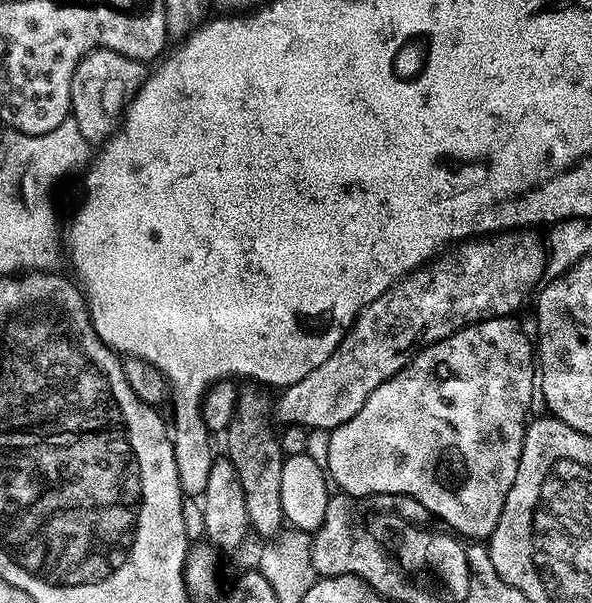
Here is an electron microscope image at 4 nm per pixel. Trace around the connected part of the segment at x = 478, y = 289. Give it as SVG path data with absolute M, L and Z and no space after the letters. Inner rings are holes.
M523 227L517 231L503 231L497 235L483 236L481 239L466 239L461 243L455 244L453 247L447 248L441 255L435 256L429 263L422 265L419 269L414 269L406 274L402 280L398 281L388 291L384 291L384 295L380 295L380 299L376 299L368 307L362 309L354 326L346 333L346 337L339 343L336 351L324 359L324 363L320 363L320 367L316 367L316 371L308 371L308 375L304 375L304 379L300 379L300 383L295 385L287 385L281 390L282 398L276 401L276 417L283 426L300 425L303 429L309 431L313 429L332 430L340 427L344 423L348 423L348 419L352 419L352 415L356 415L366 400L382 383L396 376L406 365L410 364L411 359L418 353L419 349L424 349L428 345L434 345L437 341L443 341L448 335L452 335L456 331L460 331L466 325L474 325L477 321L485 321L487 317L505 317L507 315L517 314L517 309L525 303L530 297L530 292L534 288L539 288L542 276L548 273L548 249L542 241L537 237L537 232L531 231L529 228Z

